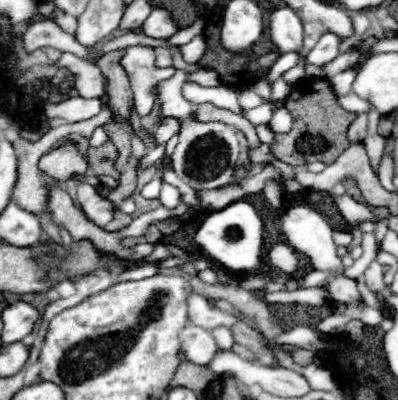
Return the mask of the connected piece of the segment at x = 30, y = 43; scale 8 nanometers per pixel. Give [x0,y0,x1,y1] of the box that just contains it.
[23,21,101,61]

